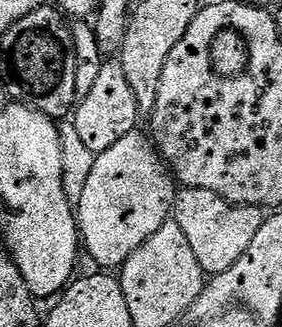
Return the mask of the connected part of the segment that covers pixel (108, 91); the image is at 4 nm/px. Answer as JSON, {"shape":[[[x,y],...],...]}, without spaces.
{"shape":[[[106,60],[101,63],[100,69],[102,71],[95,76],[90,91],[83,98],[81,95],[80,101],[72,111],[74,134],[90,156],[103,154],[105,150],[112,148],[112,144],[116,144],[116,140],[120,140],[126,134],[135,133],[134,121],[139,121],[140,118],[134,93],[126,82],[121,65],[114,63],[113,66]]]}

